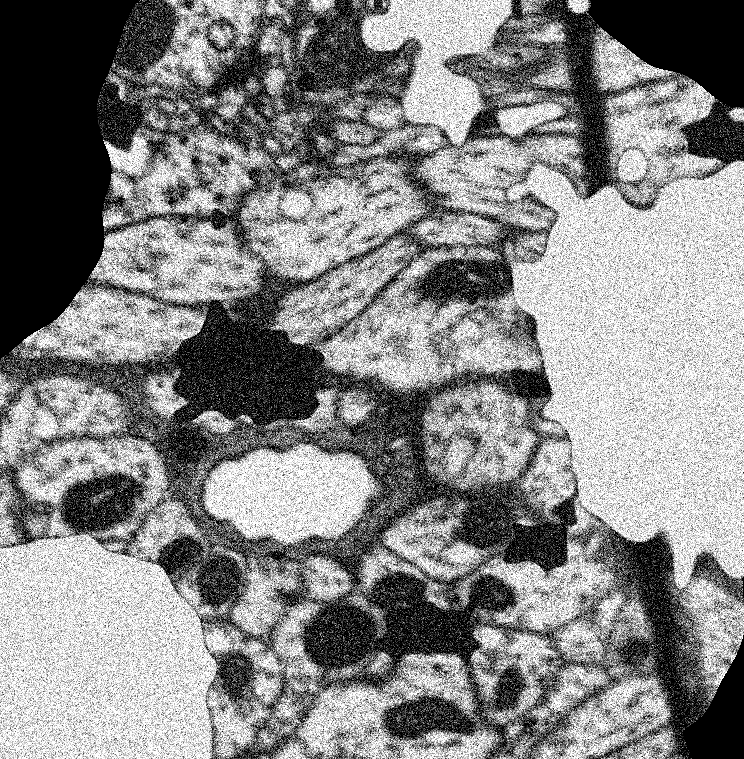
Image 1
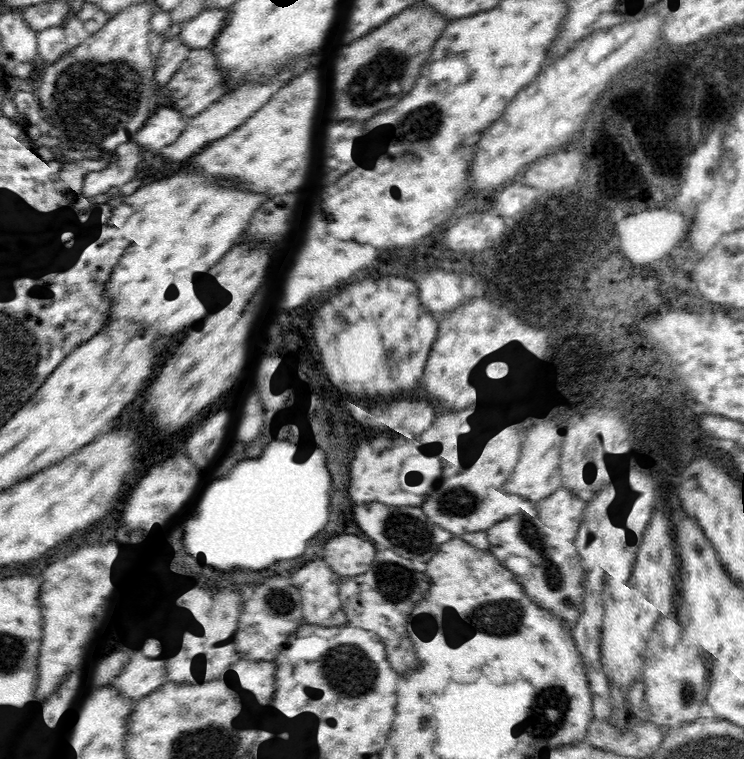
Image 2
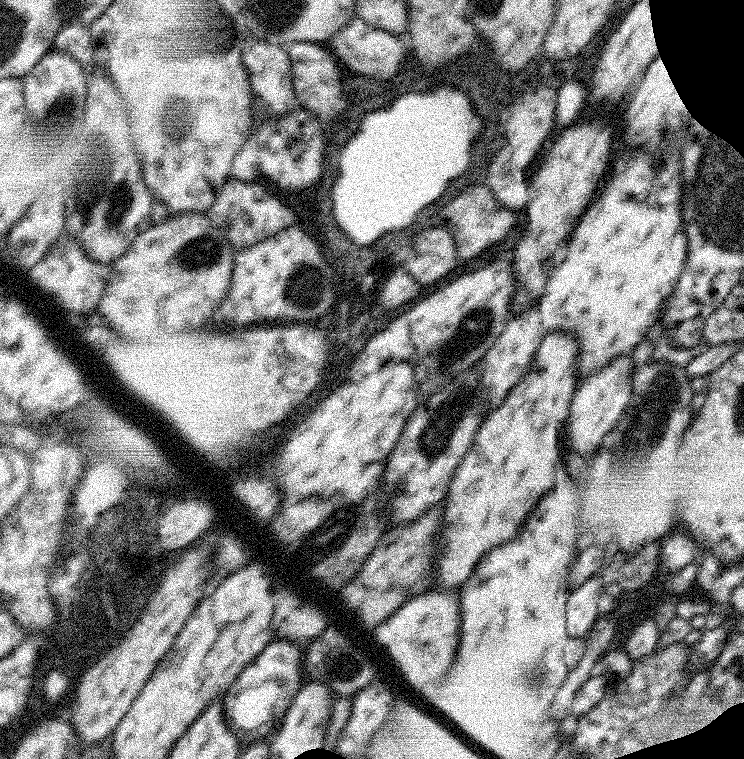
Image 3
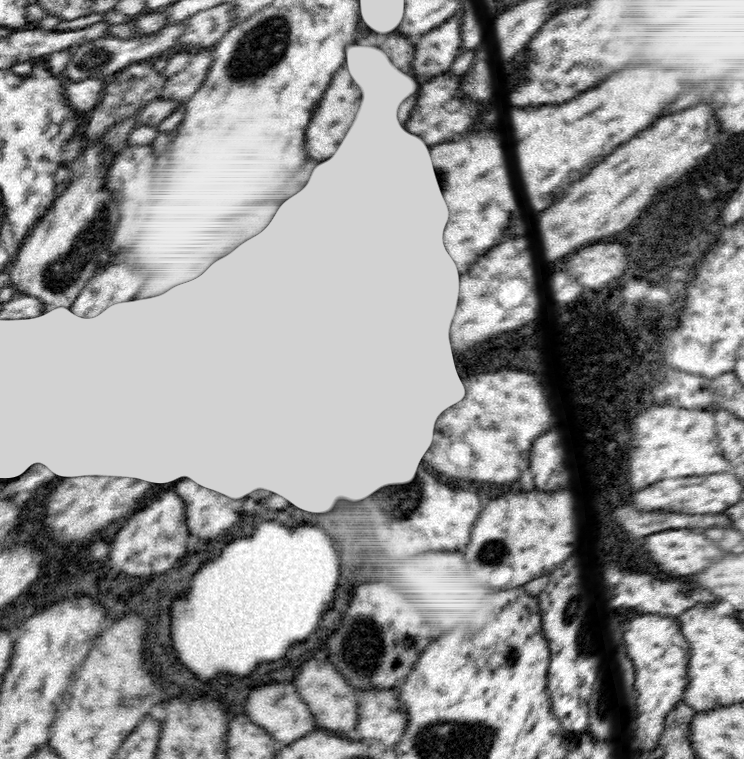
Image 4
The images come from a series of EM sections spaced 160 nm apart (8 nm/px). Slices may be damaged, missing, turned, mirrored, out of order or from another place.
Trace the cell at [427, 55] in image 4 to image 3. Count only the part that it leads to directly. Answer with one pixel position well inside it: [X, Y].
[368, 712]

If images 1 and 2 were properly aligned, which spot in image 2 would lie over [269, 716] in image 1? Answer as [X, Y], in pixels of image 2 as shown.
[401, 669]

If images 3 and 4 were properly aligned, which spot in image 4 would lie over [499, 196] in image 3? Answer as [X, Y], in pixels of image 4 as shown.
[194, 501]

